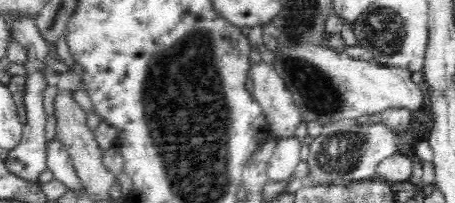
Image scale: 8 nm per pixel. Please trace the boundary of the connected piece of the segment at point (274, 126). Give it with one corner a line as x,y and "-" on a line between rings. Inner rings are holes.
260,61
250,65
248,76
253,81
253,96
265,115
270,134
275,138
293,135
302,121
301,113
279,73

